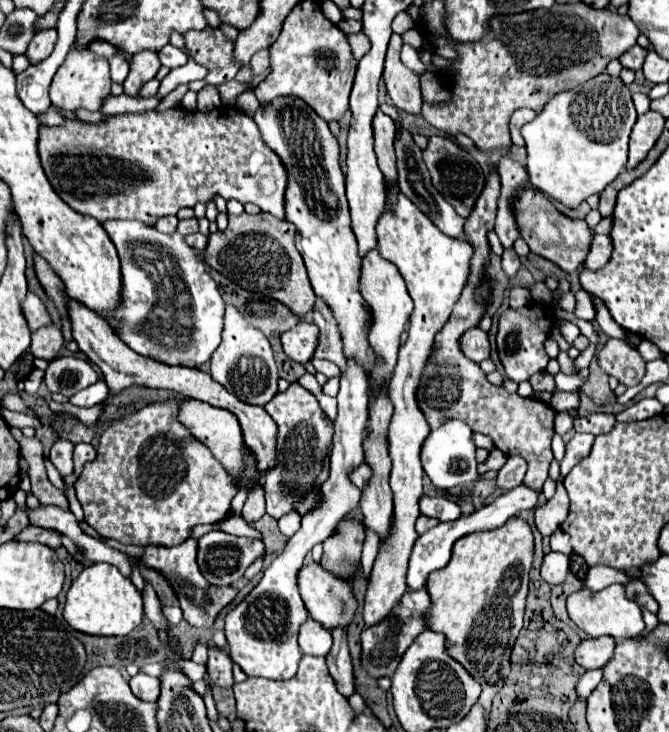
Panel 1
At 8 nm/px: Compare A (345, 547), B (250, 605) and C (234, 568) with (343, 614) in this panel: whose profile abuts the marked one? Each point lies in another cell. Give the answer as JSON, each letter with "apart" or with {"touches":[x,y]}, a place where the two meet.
{"A":{"touches":[334,573]},"B":{"touches":[299,592]},"C":"apart"}

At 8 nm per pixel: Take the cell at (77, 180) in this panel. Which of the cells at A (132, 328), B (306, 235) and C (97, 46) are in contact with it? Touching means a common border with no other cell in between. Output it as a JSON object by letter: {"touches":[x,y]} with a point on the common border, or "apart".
{"A":{"touches":[129,219]},"B":{"touches":[279,159]},"C":"apart"}

